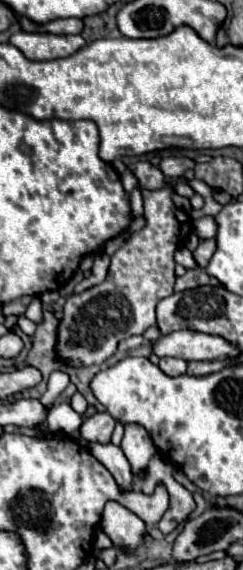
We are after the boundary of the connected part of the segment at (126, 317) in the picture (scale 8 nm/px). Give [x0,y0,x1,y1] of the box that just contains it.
[56,177,188,367]

